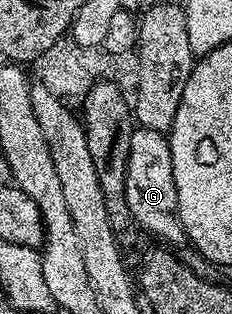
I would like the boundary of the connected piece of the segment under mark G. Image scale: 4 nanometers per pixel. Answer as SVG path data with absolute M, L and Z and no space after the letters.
M138 127L130 142L128 169L124 193L128 197L128 209L132 209L135 224L143 232L155 235L155 240L166 245L182 245L187 242L186 232L178 216L176 181L172 177L172 153L170 140L161 131Z

